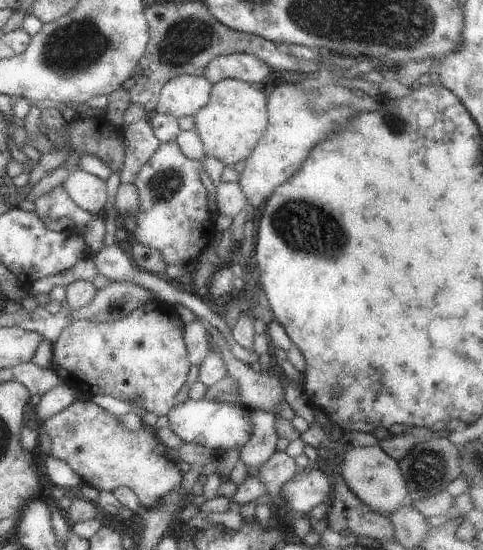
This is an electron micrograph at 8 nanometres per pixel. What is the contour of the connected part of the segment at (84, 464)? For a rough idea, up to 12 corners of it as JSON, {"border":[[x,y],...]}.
{"border":[[87,397],[41,421],[49,455],[140,509],[180,487],[155,428]]}

